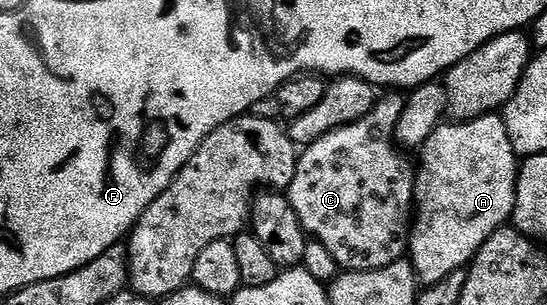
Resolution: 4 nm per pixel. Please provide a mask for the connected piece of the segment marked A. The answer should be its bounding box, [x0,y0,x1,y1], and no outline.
[406,113,518,285]

